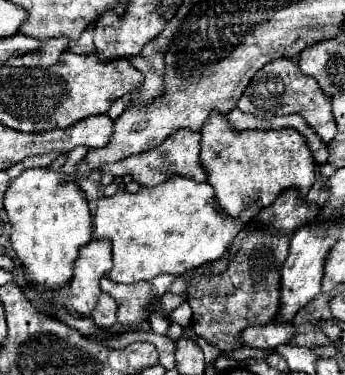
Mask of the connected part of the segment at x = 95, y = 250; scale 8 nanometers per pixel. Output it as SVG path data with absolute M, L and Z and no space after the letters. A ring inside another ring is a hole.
M91 240L83 246L77 262L75 276L69 284L71 288L71 306L81 316L91 316L99 300L101 288L99 280L111 270L111 244Z

